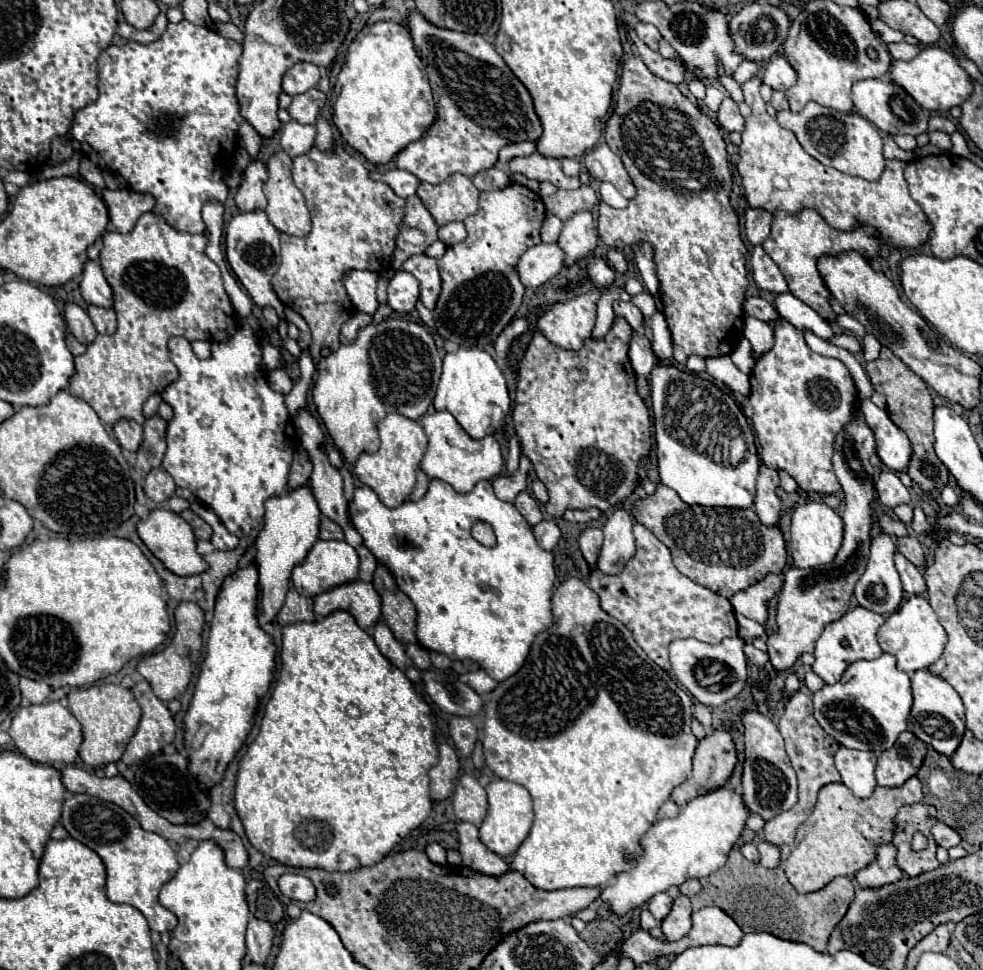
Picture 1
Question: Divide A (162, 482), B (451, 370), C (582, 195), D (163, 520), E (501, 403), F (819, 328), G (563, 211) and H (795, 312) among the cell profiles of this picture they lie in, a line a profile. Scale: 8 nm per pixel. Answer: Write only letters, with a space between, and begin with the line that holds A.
A
B E
C G
D
F H

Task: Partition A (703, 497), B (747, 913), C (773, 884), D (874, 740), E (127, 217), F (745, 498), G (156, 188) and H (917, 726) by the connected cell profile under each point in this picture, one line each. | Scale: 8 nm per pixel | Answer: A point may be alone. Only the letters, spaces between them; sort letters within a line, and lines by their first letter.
A F
B C
D
E
G
H

